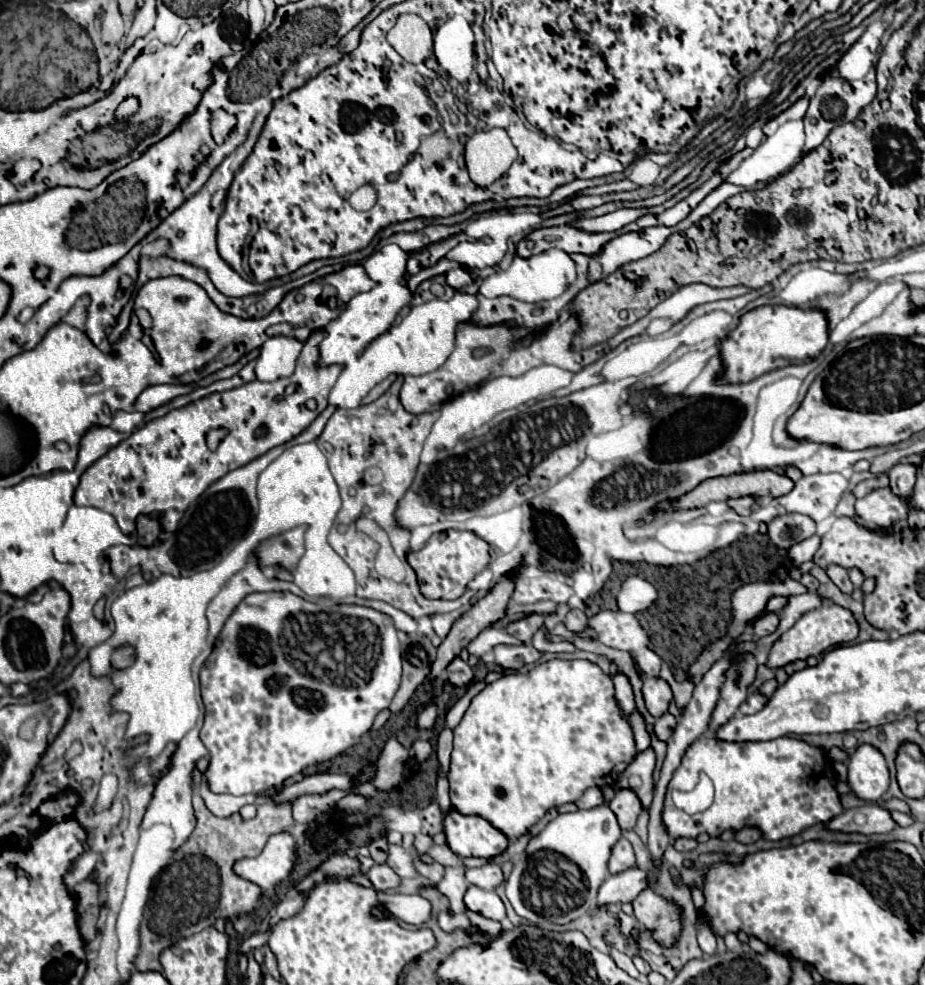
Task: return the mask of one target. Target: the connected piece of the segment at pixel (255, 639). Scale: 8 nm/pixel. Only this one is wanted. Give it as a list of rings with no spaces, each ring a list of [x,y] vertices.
[[[253,593],[247,595],[233,615],[227,619],[211,657],[205,661],[201,669],[201,695],[205,705],[205,723],[201,729],[201,741],[209,751],[209,771],[207,781],[213,793],[229,793],[229,795],[247,795],[259,793],[271,787],[281,785],[285,779],[301,773],[307,765],[317,765],[329,761],[355,743],[371,729],[373,719],[379,711],[387,709],[395,691],[399,689],[401,681],[401,647],[397,639],[397,629],[389,615],[379,613],[369,607],[359,605],[327,605],[327,603],[313,603],[305,601],[293,593]]]

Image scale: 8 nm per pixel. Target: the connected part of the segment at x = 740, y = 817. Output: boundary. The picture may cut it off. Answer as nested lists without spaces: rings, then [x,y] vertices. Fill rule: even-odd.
[[[701,737],[685,751],[681,765],[675,769],[669,781],[663,803],[663,825],[669,837],[697,837],[709,833],[719,837],[727,829],[743,829],[755,825],[763,829],[763,835],[771,841],[791,837],[803,829],[829,821],[843,811],[839,795],[833,789],[835,771],[831,761],[819,747],[807,745],[793,737],[779,737],[771,741],[721,741],[717,737]],[[699,773],[705,773],[715,785],[715,801],[709,809],[697,815],[679,811],[671,801],[673,789],[691,789]]]

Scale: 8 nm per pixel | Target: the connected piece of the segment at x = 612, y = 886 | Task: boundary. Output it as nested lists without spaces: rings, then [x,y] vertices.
[[[637,867],[633,871],[623,871],[621,875],[609,875],[599,889],[597,907],[605,907],[609,903],[631,903],[645,887],[647,871]]]

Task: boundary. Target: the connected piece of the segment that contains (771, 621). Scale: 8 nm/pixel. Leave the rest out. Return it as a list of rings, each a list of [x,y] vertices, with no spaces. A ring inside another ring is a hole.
[[[763,613],[763,615],[757,617],[755,623],[753,623],[753,633],[755,633],[755,637],[771,635],[771,633],[777,629],[777,623],[779,623],[779,617],[777,617],[775,613]]]

